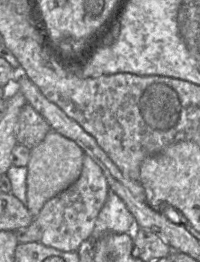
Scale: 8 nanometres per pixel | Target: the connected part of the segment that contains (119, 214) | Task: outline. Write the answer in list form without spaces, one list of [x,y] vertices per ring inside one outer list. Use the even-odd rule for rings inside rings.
[[[109,188],[106,202],[96,218],[89,239],[95,241],[108,233],[127,233],[138,227],[125,203]]]

